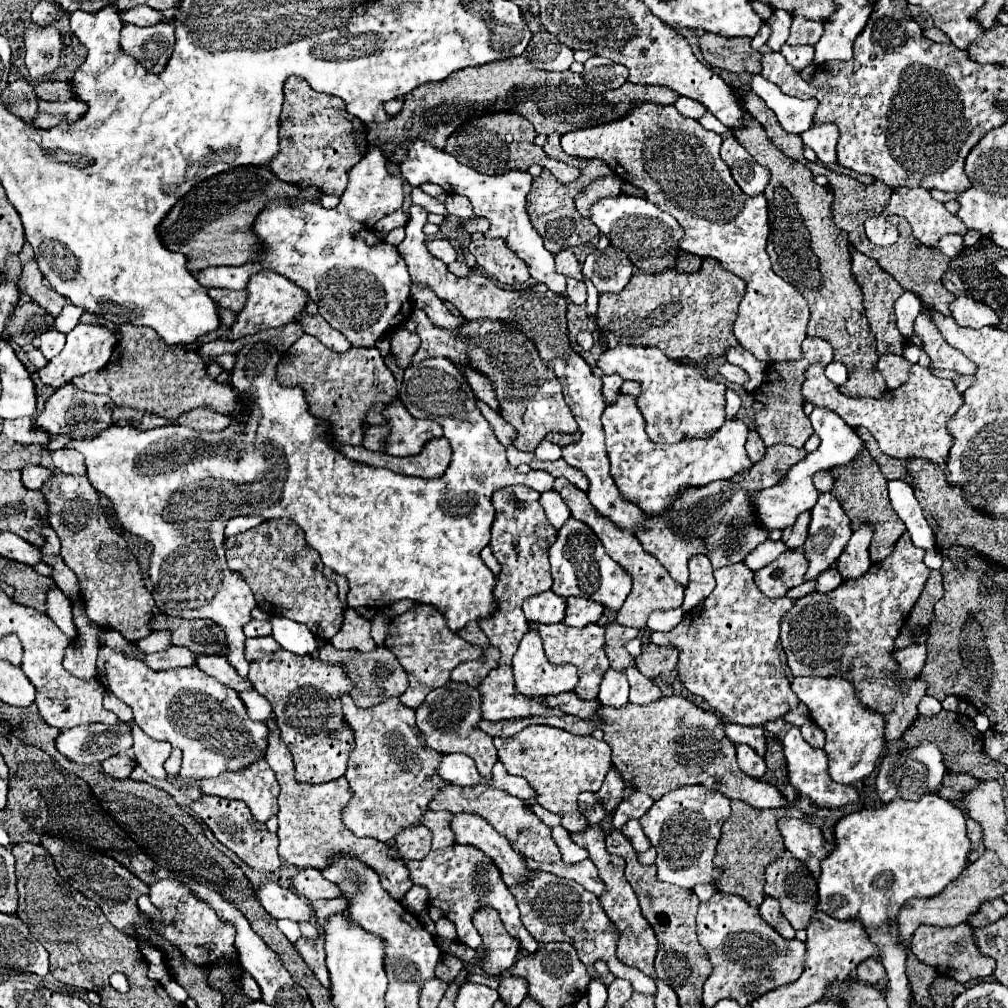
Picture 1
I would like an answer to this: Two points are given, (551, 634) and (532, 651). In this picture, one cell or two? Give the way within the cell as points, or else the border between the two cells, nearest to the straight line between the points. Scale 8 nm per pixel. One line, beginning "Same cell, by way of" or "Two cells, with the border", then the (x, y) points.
Two cells, with the border (536, 626), (543, 641), (546, 657), (550, 660), (550, 663), (557, 666), (570, 664), (577, 669), (579, 681), (573, 692)

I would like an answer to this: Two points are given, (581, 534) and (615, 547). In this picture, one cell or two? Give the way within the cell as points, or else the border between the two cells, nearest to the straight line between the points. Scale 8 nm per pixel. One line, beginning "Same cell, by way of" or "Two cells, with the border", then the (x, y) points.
Two cells, with the border (571, 516), (588, 525), (602, 542), (606, 553), (632, 577), (633, 583), (630, 595), (628, 595), (624, 606), (613, 614)

